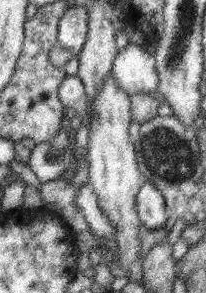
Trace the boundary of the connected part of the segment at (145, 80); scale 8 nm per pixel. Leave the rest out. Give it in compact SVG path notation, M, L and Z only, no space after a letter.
M129 44L122 48L113 61L113 76L128 96L150 94L159 84L155 56L146 47Z

